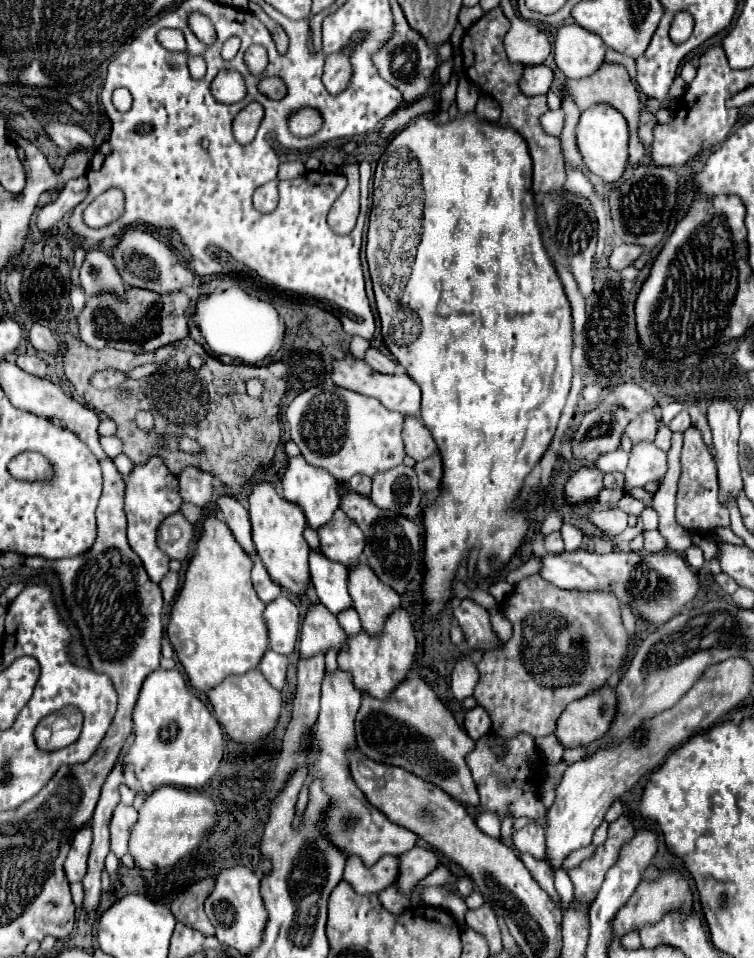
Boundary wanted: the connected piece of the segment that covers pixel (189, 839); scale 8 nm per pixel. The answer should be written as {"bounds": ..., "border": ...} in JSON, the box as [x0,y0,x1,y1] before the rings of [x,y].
{"bounds":[128,786,218,870],"border":[[[176,786],[158,788],[144,800],[144,806],[138,812],[138,822],[132,826],[128,852],[132,854],[134,862],[142,870],[154,870],[176,864],[176,860],[184,858],[192,852],[206,830],[218,824],[218,810],[212,798],[200,794],[196,790],[184,790]]]}

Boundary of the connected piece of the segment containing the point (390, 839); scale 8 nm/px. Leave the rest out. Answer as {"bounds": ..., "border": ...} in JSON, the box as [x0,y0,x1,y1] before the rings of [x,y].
{"bounds":[296,668,418,866],"border":[[[336,668],[334,672],[326,670],[324,684],[322,684],[322,698],[320,698],[320,714],[318,714],[318,724],[314,730],[314,748],[320,748],[320,756],[316,760],[316,766],[310,770],[304,790],[300,792],[300,798],[296,804],[296,816],[300,816],[306,808],[308,784],[314,778],[322,778],[324,792],[332,798],[332,806],[326,818],[326,830],[328,830],[330,840],[340,850],[344,850],[348,856],[358,854],[366,866],[372,866],[376,864],[376,860],[380,860],[380,856],[386,856],[386,854],[402,856],[404,852],[412,850],[418,842],[418,836],[406,830],[404,826],[390,822],[378,808],[374,808],[350,776],[346,750],[356,746],[354,718],[356,718],[358,708],[360,708],[360,692],[352,688],[352,682],[348,680],[348,672],[340,668]]]}

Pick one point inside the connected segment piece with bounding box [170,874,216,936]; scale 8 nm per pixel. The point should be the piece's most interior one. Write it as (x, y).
(187, 908)

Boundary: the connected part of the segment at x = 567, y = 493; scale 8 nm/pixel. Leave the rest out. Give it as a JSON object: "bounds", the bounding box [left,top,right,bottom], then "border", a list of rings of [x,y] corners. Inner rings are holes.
{"bounds":[564,466,604,506],"border":[[[582,466],[574,470],[564,486],[564,498],[568,506],[580,506],[594,502],[604,488],[604,474],[594,466]]]}

